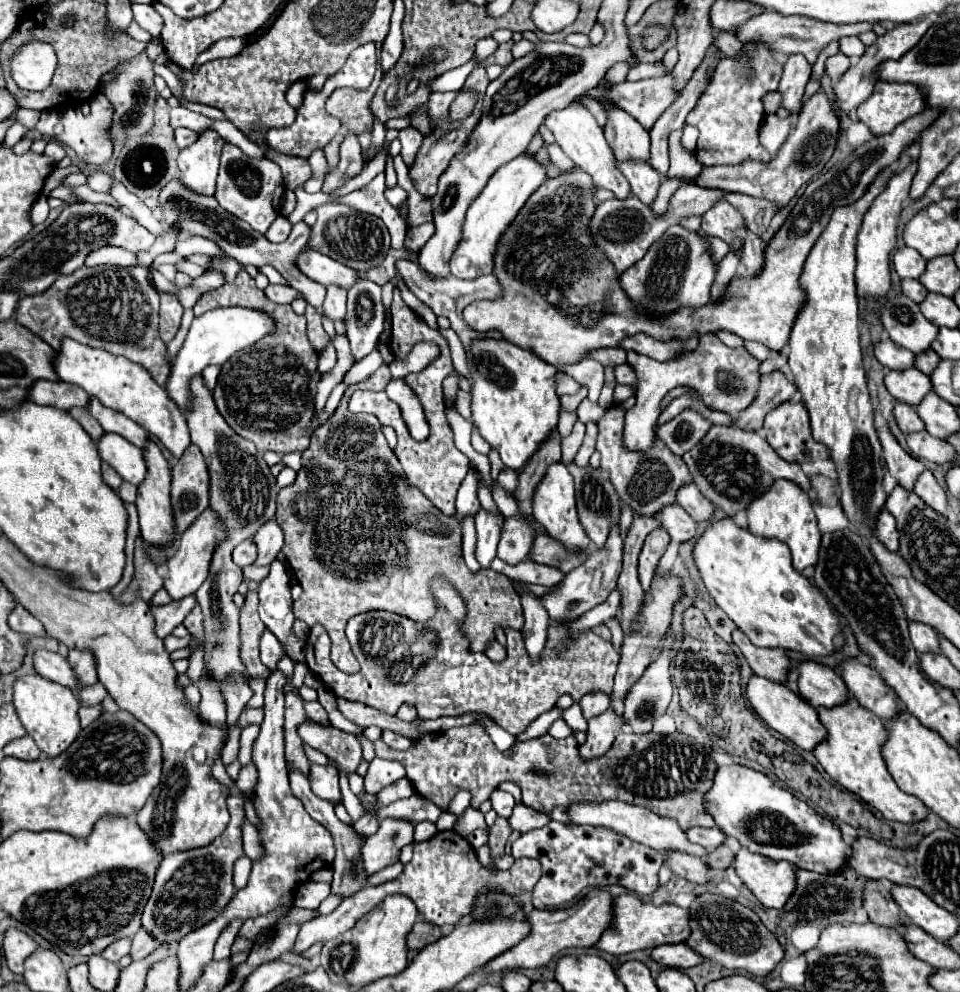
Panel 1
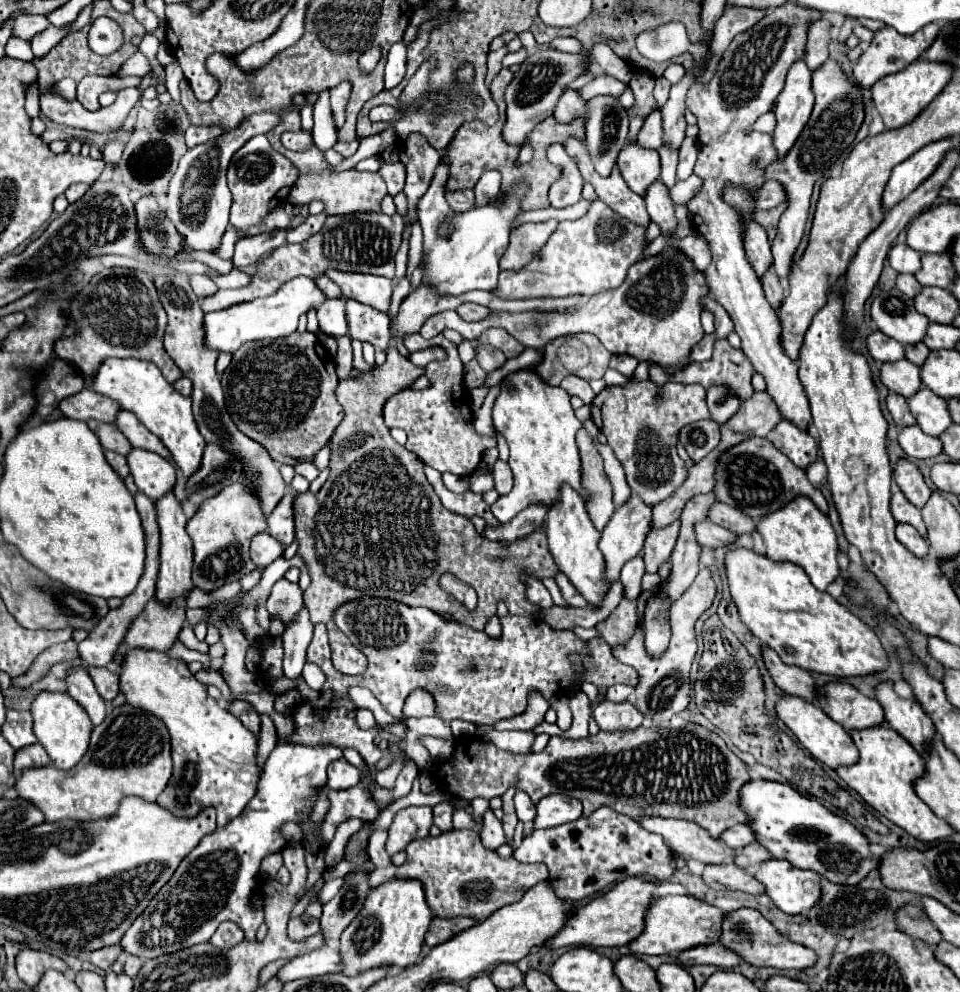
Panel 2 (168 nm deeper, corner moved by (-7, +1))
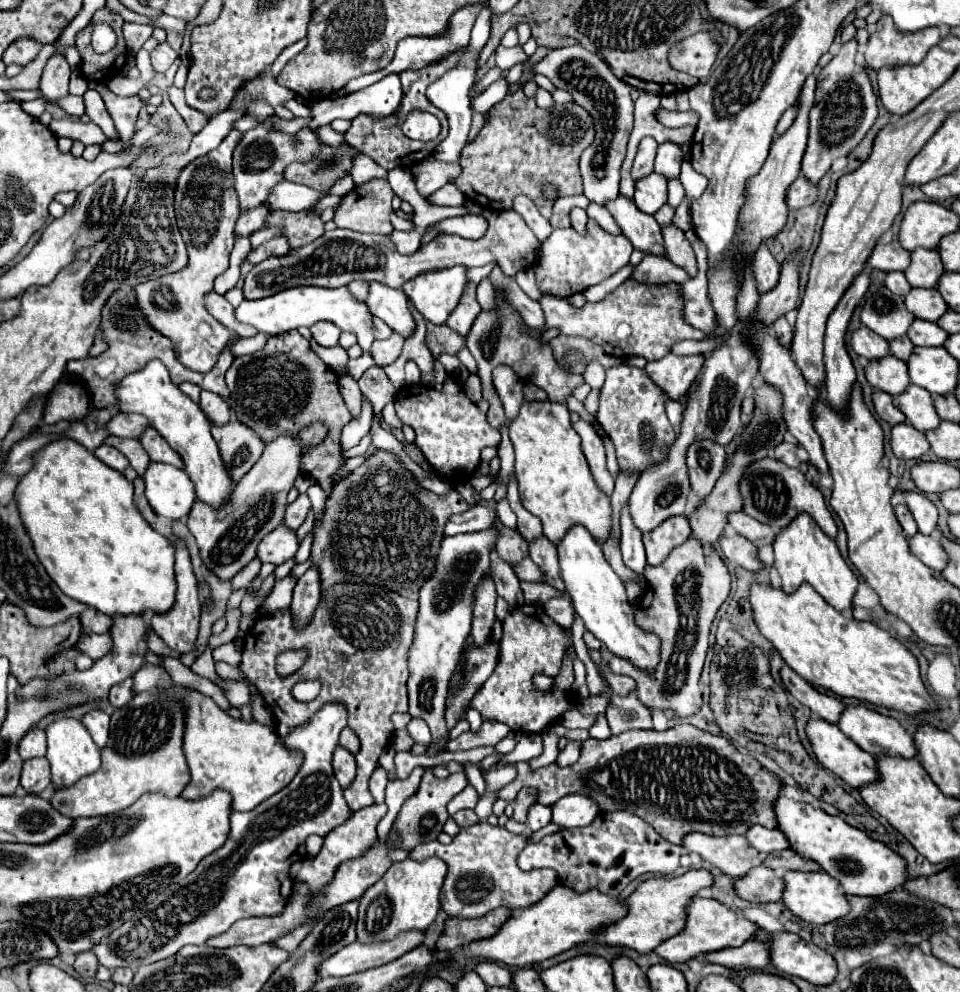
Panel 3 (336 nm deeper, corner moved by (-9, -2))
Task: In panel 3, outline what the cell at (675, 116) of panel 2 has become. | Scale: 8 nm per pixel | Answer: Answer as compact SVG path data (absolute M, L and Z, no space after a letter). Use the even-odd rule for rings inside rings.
M663 143L657 149L657 159L655 159L655 173L663 175L665 179L677 179L681 171L681 149L675 143Z

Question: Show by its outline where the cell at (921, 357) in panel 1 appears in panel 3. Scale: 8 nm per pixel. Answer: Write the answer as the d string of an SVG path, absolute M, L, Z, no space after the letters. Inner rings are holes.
M899 337L895 341L889 341L889 353L895 355L897 359L907 361L909 355L913 353L913 343L907 337Z

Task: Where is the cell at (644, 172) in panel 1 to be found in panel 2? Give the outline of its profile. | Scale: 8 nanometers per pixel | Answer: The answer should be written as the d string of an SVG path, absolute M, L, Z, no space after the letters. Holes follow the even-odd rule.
M653 182L653 186L649 186L649 194L645 194L645 204L651 220L661 226L661 234L671 238L677 222L673 214L673 202L669 198L669 188L665 188L663 182Z

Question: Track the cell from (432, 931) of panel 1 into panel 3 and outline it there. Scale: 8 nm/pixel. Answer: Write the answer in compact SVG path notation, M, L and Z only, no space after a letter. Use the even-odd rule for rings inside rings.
M493 909L479 919L447 919L441 937L437 939L439 951L457 951L473 941L493 937L505 921L511 917L511 909Z

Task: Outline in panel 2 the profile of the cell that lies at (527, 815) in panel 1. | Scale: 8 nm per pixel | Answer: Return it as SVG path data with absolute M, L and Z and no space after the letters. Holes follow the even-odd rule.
M553 794L545 796L541 802L537 802L537 816L533 820L533 828L553 828L565 822L573 822L581 816L581 802L569 796Z

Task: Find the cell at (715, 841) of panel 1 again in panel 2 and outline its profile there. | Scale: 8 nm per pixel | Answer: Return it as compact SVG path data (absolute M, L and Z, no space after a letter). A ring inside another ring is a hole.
M737 824L737 826L729 828L729 830L725 830L725 832L719 836L719 840L723 840L723 842L725 842L727 846L731 846L733 850L739 850L739 848L747 846L749 842L753 842L753 840L755 840L755 834L753 834L753 830L747 828L745 824Z

